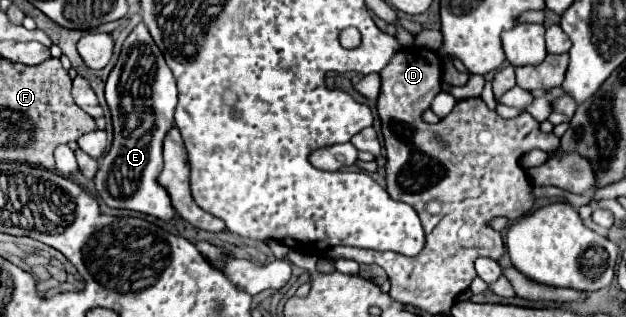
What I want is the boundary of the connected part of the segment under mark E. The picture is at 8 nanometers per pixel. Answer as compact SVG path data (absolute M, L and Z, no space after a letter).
M143 22L135 26L123 44L121 56L105 82L105 100L111 110L115 136L111 150L101 158L93 178L97 194L111 208L127 208L171 220L175 210L165 188L159 188L157 176L163 168L163 138L173 126L177 84Z

